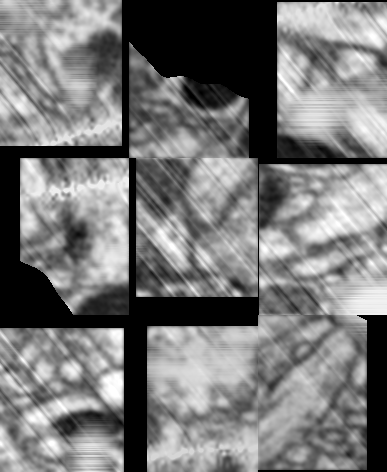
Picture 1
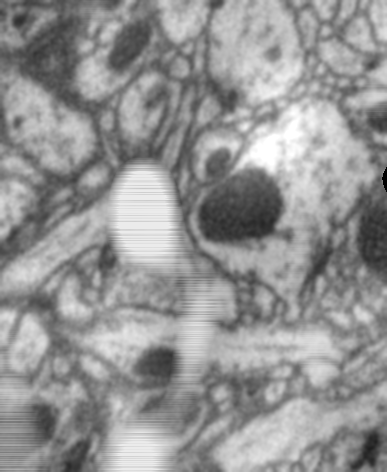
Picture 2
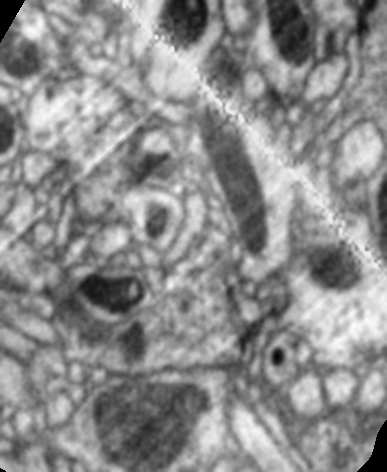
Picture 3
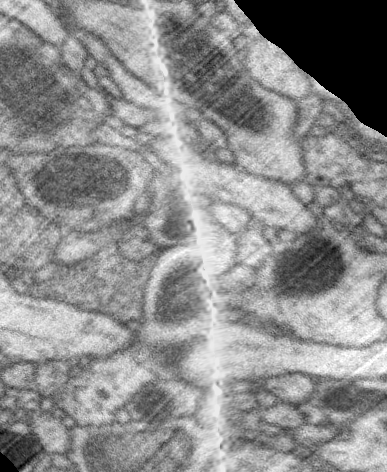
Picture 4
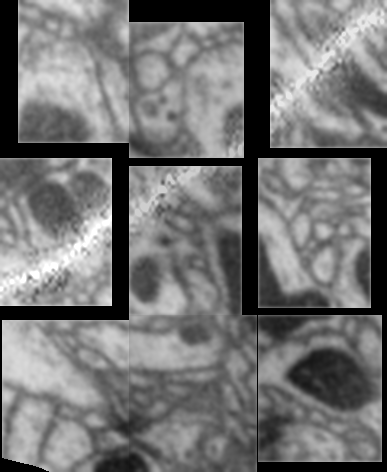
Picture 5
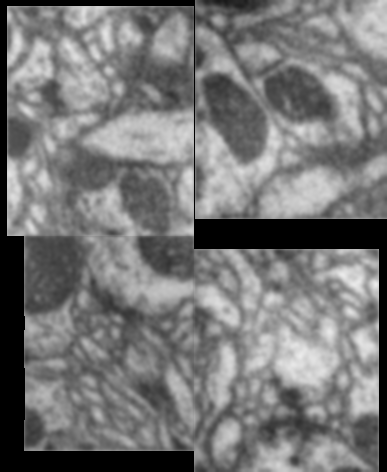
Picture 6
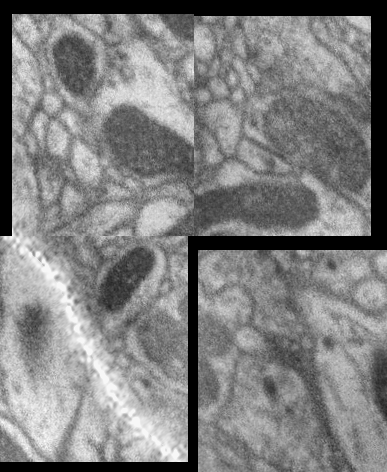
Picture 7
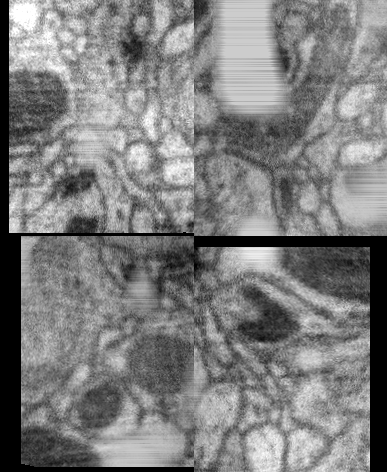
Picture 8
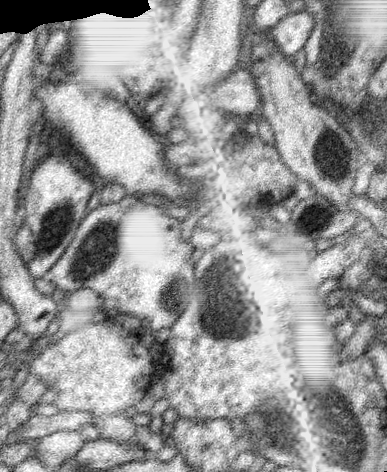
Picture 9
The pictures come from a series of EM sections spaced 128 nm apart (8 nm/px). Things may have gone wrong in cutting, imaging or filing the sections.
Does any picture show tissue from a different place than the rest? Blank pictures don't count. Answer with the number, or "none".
8

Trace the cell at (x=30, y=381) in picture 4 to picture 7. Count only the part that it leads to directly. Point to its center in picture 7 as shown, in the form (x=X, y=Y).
(x=371, y=294)

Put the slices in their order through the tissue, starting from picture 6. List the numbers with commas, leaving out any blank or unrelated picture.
6, 9, 2, 1, 3, 5, 7, 4

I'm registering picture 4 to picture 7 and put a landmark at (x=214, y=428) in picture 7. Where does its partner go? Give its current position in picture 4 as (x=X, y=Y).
(x=25, y=153)

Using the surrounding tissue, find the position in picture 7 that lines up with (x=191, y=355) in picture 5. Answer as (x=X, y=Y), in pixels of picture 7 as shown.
(x=94, y=208)

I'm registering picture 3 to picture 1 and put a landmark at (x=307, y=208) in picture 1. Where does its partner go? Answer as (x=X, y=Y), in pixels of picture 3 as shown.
(x=15, y=422)

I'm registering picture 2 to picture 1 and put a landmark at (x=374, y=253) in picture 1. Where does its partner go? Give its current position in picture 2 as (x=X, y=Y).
(x=277, y=383)

